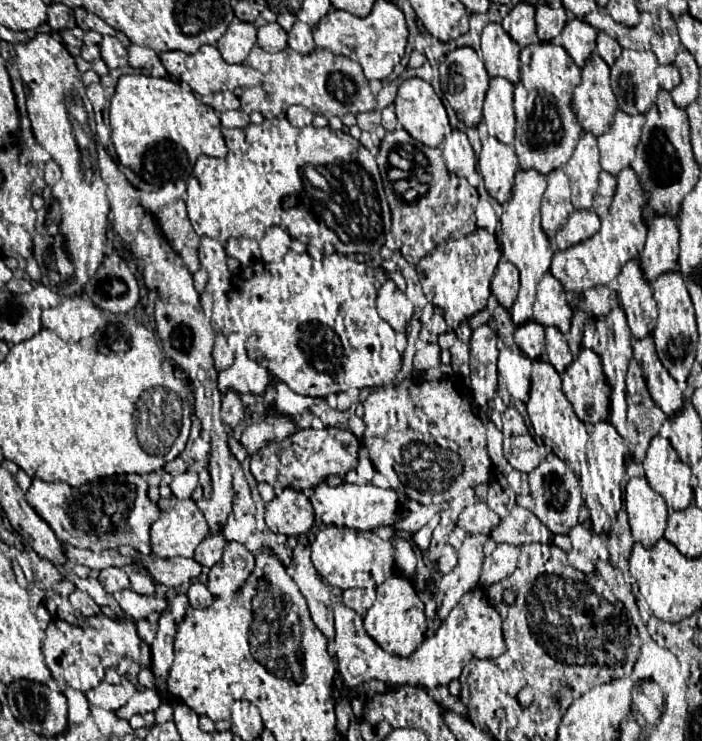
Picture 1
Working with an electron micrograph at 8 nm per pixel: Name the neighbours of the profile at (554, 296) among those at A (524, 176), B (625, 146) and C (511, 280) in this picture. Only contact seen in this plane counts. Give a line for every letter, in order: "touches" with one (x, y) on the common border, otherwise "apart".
A: touches (535, 293)
B: apart
C: apart

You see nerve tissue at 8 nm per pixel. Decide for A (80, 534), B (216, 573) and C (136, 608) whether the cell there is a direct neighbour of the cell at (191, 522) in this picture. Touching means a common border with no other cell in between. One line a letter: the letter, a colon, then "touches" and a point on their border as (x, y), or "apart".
A: touches (149, 533)
B: apart
C: apart

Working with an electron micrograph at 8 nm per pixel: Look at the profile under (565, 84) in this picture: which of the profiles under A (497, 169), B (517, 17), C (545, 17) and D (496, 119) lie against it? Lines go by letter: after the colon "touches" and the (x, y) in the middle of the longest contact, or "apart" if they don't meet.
A: touches (517, 157)
B: touches (529, 43)
C: touches (547, 41)
D: touches (514, 115)

